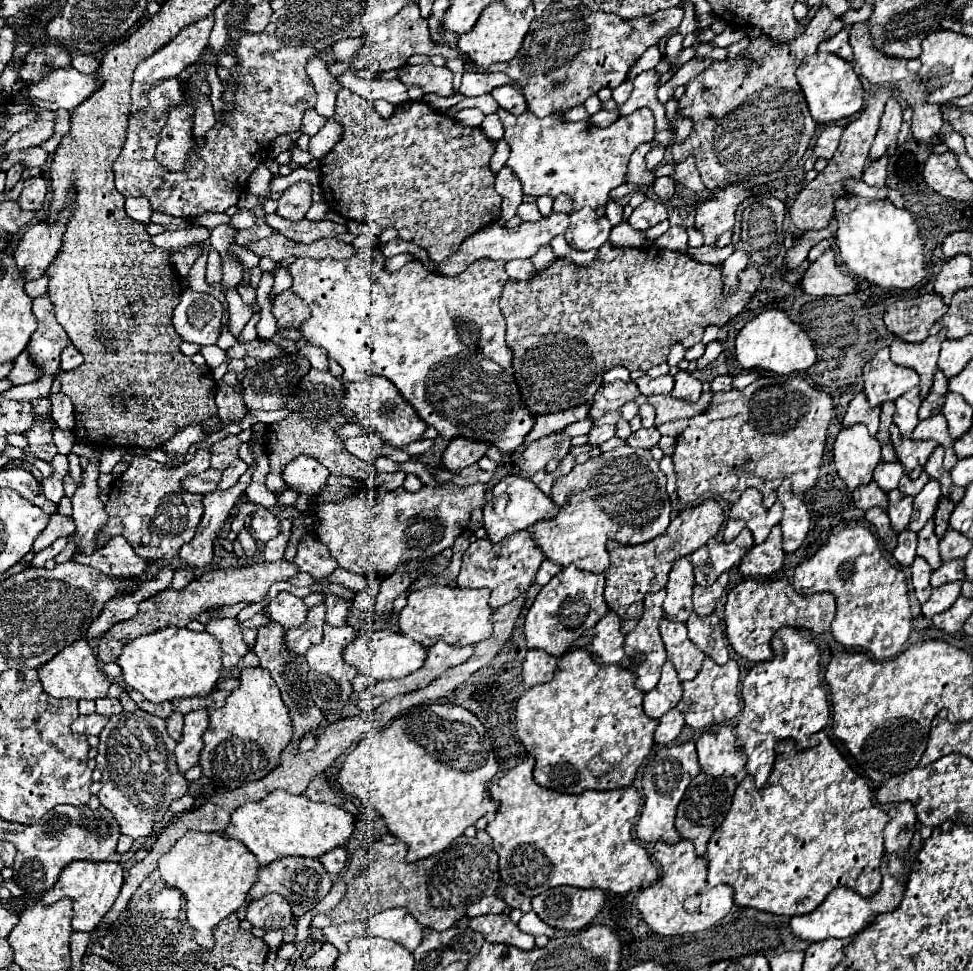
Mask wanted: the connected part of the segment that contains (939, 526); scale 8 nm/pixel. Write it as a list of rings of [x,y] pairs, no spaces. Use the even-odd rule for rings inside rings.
[[[941,497],[939,507],[935,509],[935,517],[933,517],[937,537],[943,537],[943,533],[947,531],[947,527],[949,527],[949,515],[951,515],[953,507],[955,507],[955,503],[951,503],[947,497]]]

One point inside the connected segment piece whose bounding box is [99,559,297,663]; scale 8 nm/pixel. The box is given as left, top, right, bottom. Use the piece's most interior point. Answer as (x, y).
(227, 586)

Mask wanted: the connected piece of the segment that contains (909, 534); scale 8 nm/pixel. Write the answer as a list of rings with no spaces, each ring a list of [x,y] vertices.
[[[905,529],[897,535],[897,547],[893,551],[893,557],[901,565],[911,565],[915,559],[915,547],[917,547],[917,535],[911,529]]]

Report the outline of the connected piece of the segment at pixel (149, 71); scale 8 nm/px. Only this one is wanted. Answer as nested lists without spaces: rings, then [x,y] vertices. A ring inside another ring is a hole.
[[[211,13],[205,19],[187,25],[175,39],[171,39],[171,43],[167,43],[163,49],[155,51],[151,57],[147,57],[145,61],[141,61],[137,65],[135,77],[133,77],[133,85],[131,85],[131,111],[129,113],[135,113],[135,111],[141,111],[143,107],[147,107],[147,103],[149,103],[147,91],[151,91],[151,87],[157,81],[163,81],[163,79],[169,79],[169,77],[179,77],[191,63],[197,61],[199,53],[207,45],[207,39],[209,39],[209,31],[213,27],[213,21],[215,19],[213,19],[213,13]]]

